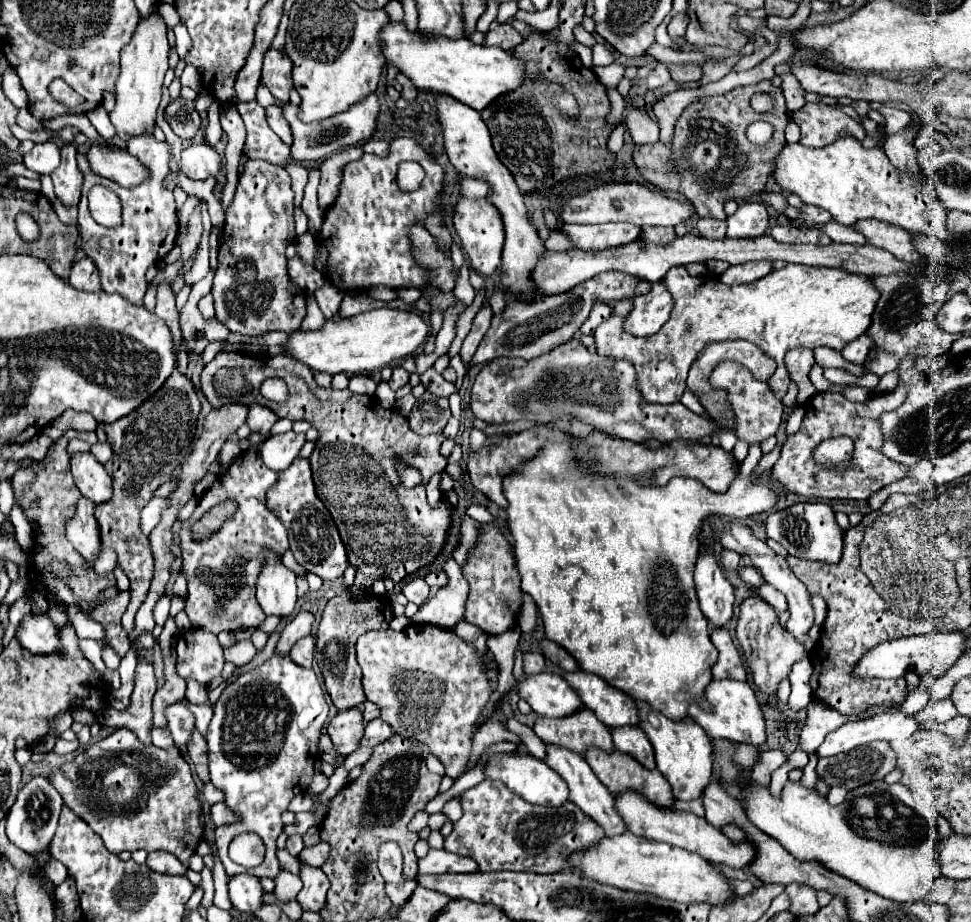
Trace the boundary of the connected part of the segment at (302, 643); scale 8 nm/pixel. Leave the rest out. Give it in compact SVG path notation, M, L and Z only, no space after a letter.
M308 634L302 640L298 640L294 644L294 648L290 650L290 656L296 664L300 664L304 668L310 668L312 662L314 662L314 636Z

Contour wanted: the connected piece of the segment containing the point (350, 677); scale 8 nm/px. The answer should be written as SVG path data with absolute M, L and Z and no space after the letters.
M344 588L336 598L328 600L320 626L318 626L318 636L316 636L316 662L318 662L318 668L324 676L324 684L326 684L328 694L336 708L348 710L366 700L362 682L360 682L362 672L356 662L354 646L356 646L356 640L360 634L364 634L368 630L388 628L392 618L394 618L392 606L386 596L366 594L360 598L360 596L354 596L350 588Z

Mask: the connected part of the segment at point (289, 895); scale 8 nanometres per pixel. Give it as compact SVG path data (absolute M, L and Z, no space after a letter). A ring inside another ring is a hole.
M280 870L278 876L274 878L274 896L278 898L280 904L296 900L298 892L302 890L302 880L298 874L292 874L288 870Z

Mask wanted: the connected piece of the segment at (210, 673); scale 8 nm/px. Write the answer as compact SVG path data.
M186 630L176 642L176 674L184 680L196 680L208 684L210 680L222 676L226 664L224 650L218 638L204 630Z

